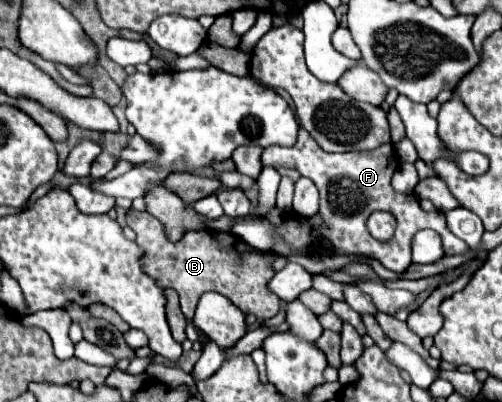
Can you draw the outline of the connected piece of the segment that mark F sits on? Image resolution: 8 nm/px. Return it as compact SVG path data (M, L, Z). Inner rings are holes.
M300 129L298 141L294 147L276 147L276 145L268 147L262 151L262 163L270 165L270 167L278 167L278 165L290 167L290 169L296 169L300 175L312 179L320 191L320 211L314 219L284 217L284 223L280 227L274 227L268 221L264 221L264 227L262 227L262 219L238 223L232 229L232 233L238 235L240 239L248 241L250 245L256 245L256 249L272 249L270 231L274 229L294 249L310 249L312 253L316 253L320 239L328 239L340 251L366 253L366 255L376 257L384 267L388 267L392 271L404 271L410 265L414 235L422 229L434 229L442 237L444 255L460 255L460 253L468 251L468 245L462 239L458 239L454 233L448 231L446 219L440 211L426 213L420 209L418 199L414 195L394 193L394 189L390 187L390 179L398 167L398 161L394 157L394 147L390 143L380 145L374 151L328 153L308 135L306 129ZM372 211L390 211L396 217L398 227L396 227L392 241L380 243L374 237L370 237L370 233L364 227L364 221L368 219L368 213L372 213Z

